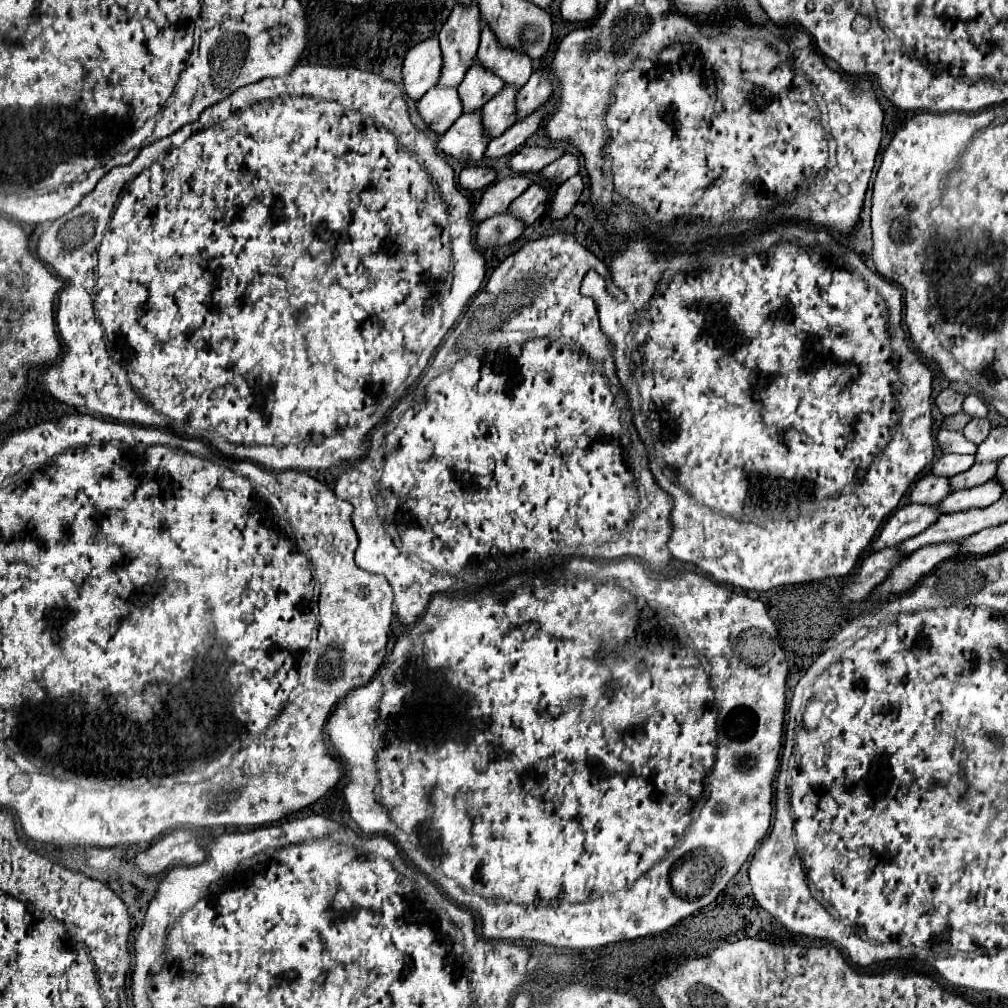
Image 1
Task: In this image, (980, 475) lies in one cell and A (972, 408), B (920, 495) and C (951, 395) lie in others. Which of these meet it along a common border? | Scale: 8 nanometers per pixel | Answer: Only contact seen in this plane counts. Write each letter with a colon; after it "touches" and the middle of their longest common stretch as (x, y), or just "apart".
A: apart
B: touches (951, 484)
C: apart

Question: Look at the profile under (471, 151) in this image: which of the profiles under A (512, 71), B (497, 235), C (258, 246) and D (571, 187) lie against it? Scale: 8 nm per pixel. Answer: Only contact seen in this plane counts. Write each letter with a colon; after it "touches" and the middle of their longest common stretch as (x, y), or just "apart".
A: apart
B: apart
C: touches (442, 150)
D: apart

